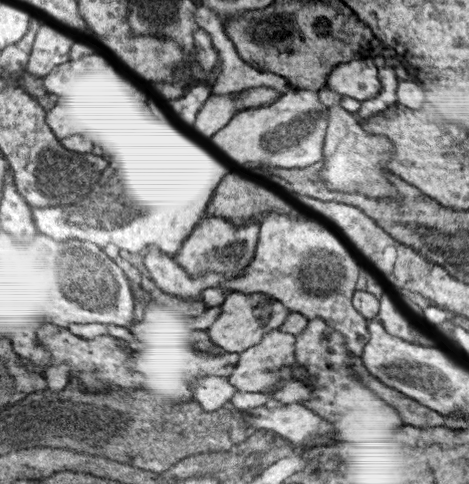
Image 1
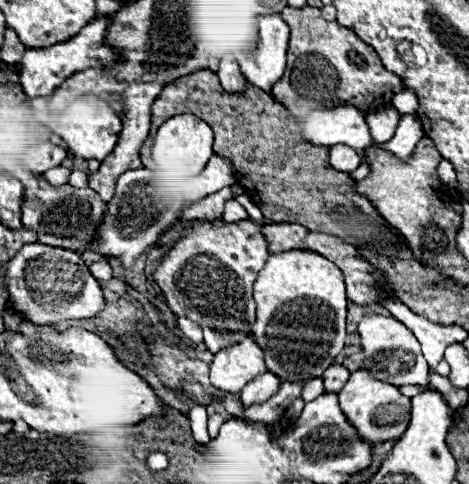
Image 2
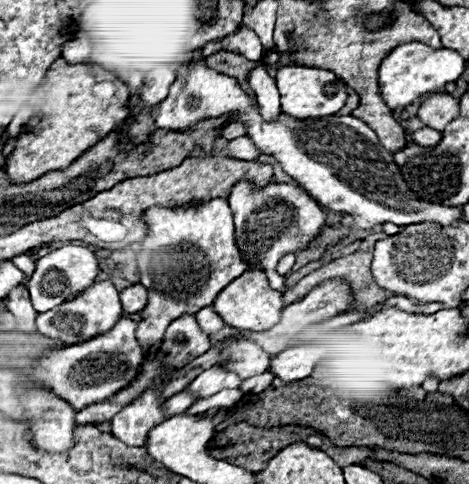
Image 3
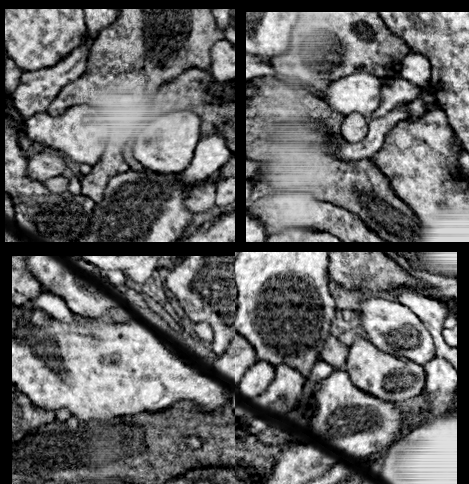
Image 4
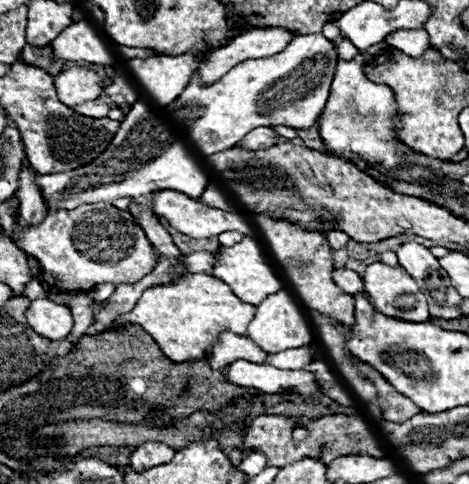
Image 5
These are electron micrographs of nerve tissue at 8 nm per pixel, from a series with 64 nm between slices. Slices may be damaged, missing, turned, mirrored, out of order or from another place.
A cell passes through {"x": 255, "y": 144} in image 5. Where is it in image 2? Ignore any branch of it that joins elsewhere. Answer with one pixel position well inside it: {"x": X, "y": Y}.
{"x": 232, "y": 212}

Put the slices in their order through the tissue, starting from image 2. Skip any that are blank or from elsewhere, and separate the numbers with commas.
2, 4, 3, 1, 5

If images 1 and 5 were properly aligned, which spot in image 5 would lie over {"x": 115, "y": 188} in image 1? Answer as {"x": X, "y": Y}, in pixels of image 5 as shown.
{"x": 129, "y": 147}

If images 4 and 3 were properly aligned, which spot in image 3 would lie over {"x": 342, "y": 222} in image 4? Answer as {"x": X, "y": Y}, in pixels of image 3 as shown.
{"x": 149, "y": 184}

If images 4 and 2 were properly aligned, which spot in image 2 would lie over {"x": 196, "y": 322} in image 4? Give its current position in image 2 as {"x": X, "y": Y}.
{"x": 181, "y": 316}

